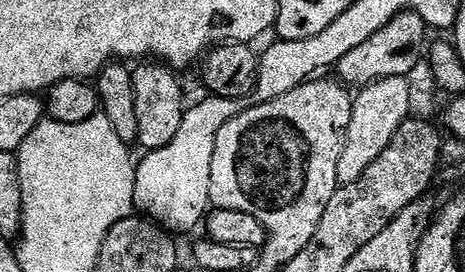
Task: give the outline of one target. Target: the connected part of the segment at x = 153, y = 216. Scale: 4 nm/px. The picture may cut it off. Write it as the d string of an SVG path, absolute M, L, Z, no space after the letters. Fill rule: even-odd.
M258 88L252 94L241 98L225 99L212 94L206 97L186 109L179 130L175 132L174 139L166 148L148 151L143 156L145 158L142 161L140 159L136 165L134 207L150 221L154 221L173 234L189 232L196 225L198 227L210 209L211 162L214 159L215 140L223 124L265 102L264 93Z

